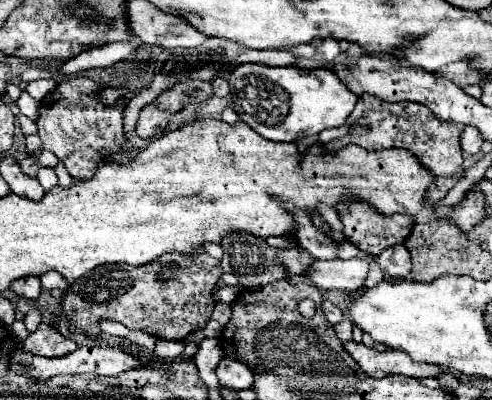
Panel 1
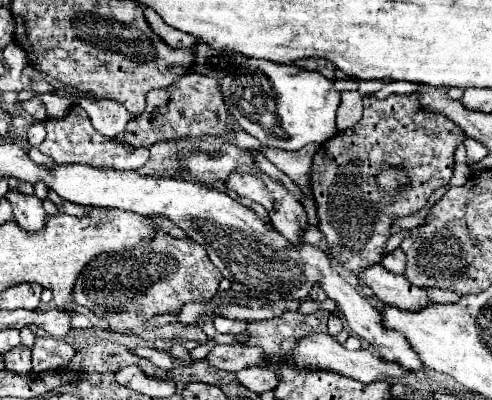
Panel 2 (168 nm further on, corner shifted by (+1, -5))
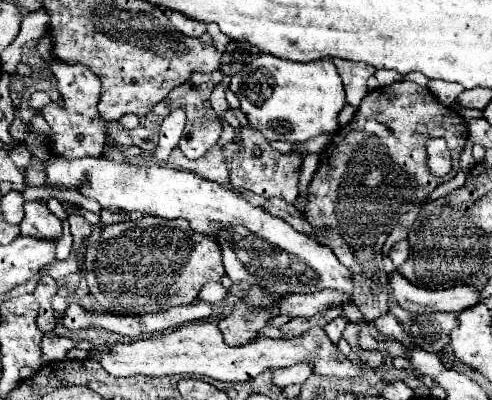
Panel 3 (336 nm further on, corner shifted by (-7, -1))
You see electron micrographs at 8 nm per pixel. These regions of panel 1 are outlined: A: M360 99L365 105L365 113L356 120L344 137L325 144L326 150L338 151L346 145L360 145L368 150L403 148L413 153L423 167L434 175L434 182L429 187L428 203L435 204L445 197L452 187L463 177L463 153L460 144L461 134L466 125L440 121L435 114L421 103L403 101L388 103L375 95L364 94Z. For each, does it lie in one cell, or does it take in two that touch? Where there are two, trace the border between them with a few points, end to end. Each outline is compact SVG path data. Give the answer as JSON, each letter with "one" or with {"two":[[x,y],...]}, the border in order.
{"A":"one"}

